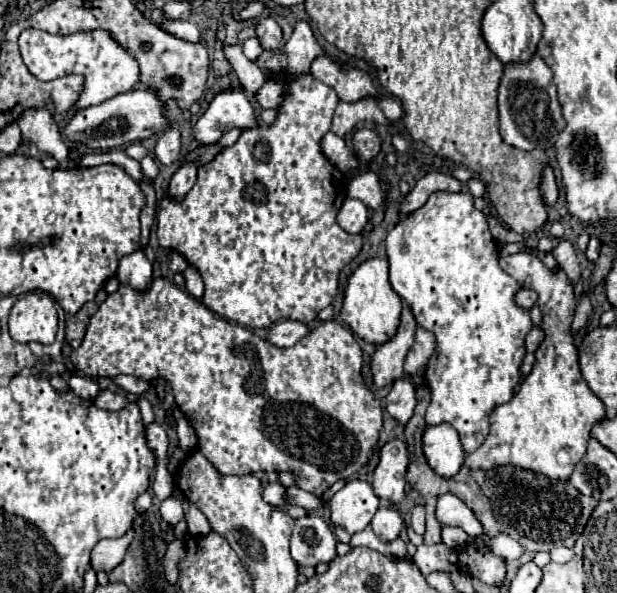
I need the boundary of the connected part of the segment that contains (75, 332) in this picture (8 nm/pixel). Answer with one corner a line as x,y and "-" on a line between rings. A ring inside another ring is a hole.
87,302
77,314
67,318
67,342
77,348
85,336
85,328
89,324
89,318
97,312
99,304
97,302

